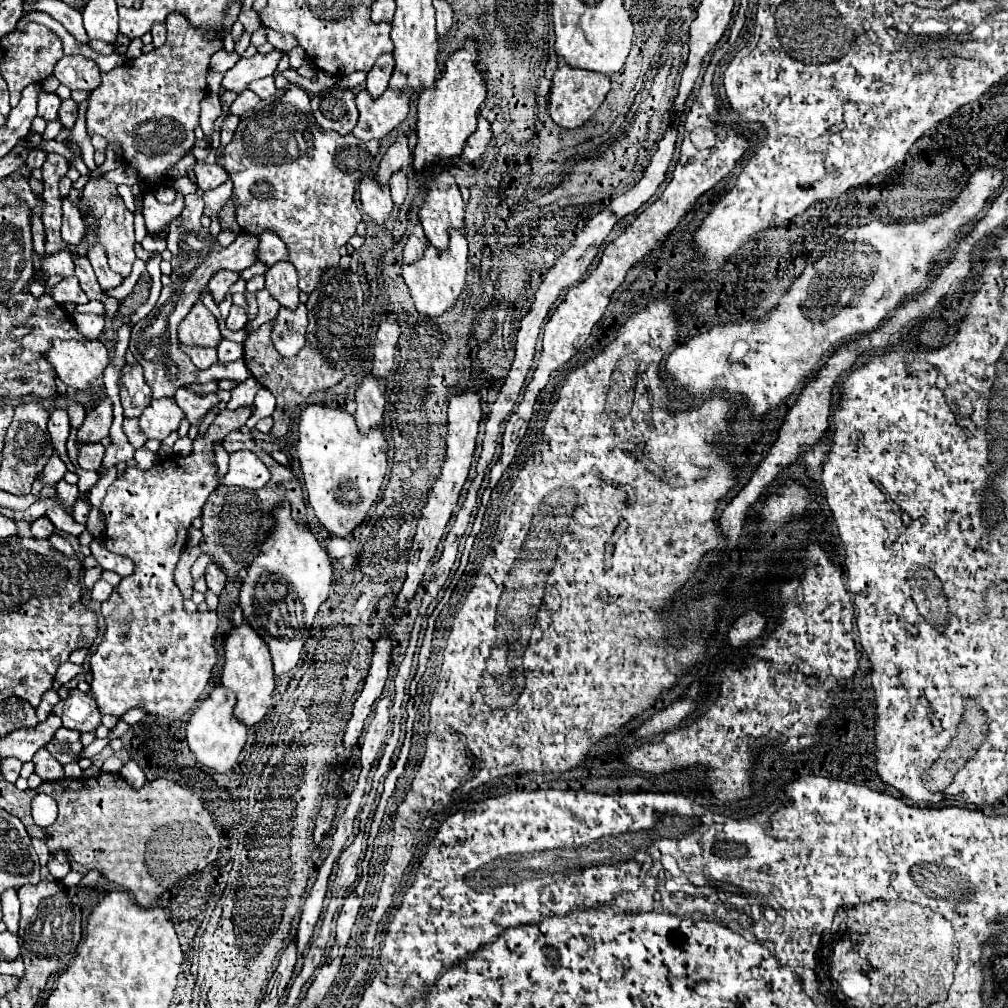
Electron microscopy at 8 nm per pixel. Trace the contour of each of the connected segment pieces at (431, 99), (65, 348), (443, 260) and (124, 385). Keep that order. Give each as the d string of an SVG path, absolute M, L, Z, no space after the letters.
M467 41L463 49L455 51L447 63L445 73L437 81L435 91L421 91L417 101L417 147L413 151L413 171L421 175L423 167L435 159L457 157L463 153L465 141L473 135L477 127L479 105L485 101L485 81L475 69L477 45Z
M55 339L47 359L57 371L57 377L75 391L85 391L91 383L103 377L109 365L109 349L101 341L61 341Z
M451 237L447 253L437 251L435 247L429 245L425 249L425 255L417 263L403 265L403 279L405 279L407 287L411 289L415 307L421 315L427 315L427 317L439 317L457 303L457 299L465 287L465 277L467 277L467 239L465 237Z
M139 365L123 367L123 375L119 379L121 385L121 403L127 417L139 417L145 407L151 403L151 387L143 377L143 369Z

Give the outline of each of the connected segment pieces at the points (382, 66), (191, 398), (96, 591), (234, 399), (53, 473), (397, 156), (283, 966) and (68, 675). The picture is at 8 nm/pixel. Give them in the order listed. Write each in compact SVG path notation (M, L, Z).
M383 53L375 67L367 73L367 81L365 87L371 93L373 99L377 99L379 95L383 95L383 91L387 89L387 83L391 79L391 71L393 71L393 55L391 53Z
M177 389L175 401L177 401L179 407L183 407L183 413L189 419L189 423L197 423L199 417L203 417L211 407L215 407L219 403L215 393L199 397L199 395L193 395L187 389Z
M99 579L99 581L93 585L91 599L95 601L95 603L102 603L107 597L109 597L109 593L112 593L112 591L113 587L109 585L107 581Z
M249 377L243 383L235 385L235 389L231 391L231 401L227 403L227 409L237 409L241 405L251 405L253 399L255 399L255 393L259 391L259 387L261 385L253 377Z
M53 455L53 457L49 459L49 463L45 465L45 469L43 469L43 477L41 477L41 479L35 479L33 487L45 487L45 485L49 485L49 483L57 483L57 481L63 479L65 471L67 471L65 463L63 463L57 455Z
M401 135L385 153L385 157L381 159L381 165L379 165L379 171L375 175L375 181L379 183L379 187L385 187L389 183L389 179L393 177L395 171L399 171L407 159L411 157L411 151L407 147L407 137Z
M295 939L287 945L287 949L283 951L279 965L271 977L271 981L267 983L267 991L261 1003L273 1003L279 1005L279 999L283 997L283 989L287 985L287 981L291 979L293 973L293 965L295 965L295 957L297 957L297 947L295 947Z
M63 663L59 669L57 669L57 673L55 673L55 681L57 683L61 683L61 685L65 685L67 681L71 681L77 673L81 673L81 665L73 665L73 663Z

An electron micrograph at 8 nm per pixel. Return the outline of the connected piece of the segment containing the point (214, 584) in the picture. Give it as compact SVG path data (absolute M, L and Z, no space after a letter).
M209 563L207 565L207 573L205 573L205 581L207 581L209 591L219 595L223 591L223 587L225 587L225 573L219 569L219 565Z

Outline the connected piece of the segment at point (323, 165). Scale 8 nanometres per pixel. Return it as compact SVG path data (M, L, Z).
M291 85L281 99L253 111L247 119L239 121L239 127L219 157L219 165L229 171L233 179L233 195L239 199L237 219L243 231L251 233L277 233L289 249L289 261L297 267L299 289L311 293L319 283L323 271L339 267L339 249L355 235L361 221L361 213L355 205L355 189L361 179L371 171L371 153L365 141L353 133L339 135L337 131L325 131L315 123L315 115L309 105L309 95Z

